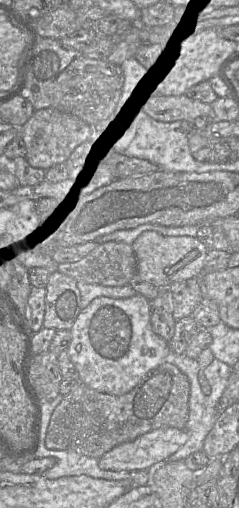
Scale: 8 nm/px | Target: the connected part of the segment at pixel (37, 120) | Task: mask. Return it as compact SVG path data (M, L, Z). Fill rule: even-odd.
M54 108L34 110L30 118L17 127L25 147L24 158L34 168L47 170L64 163L73 149L87 140L88 128L81 119Z

